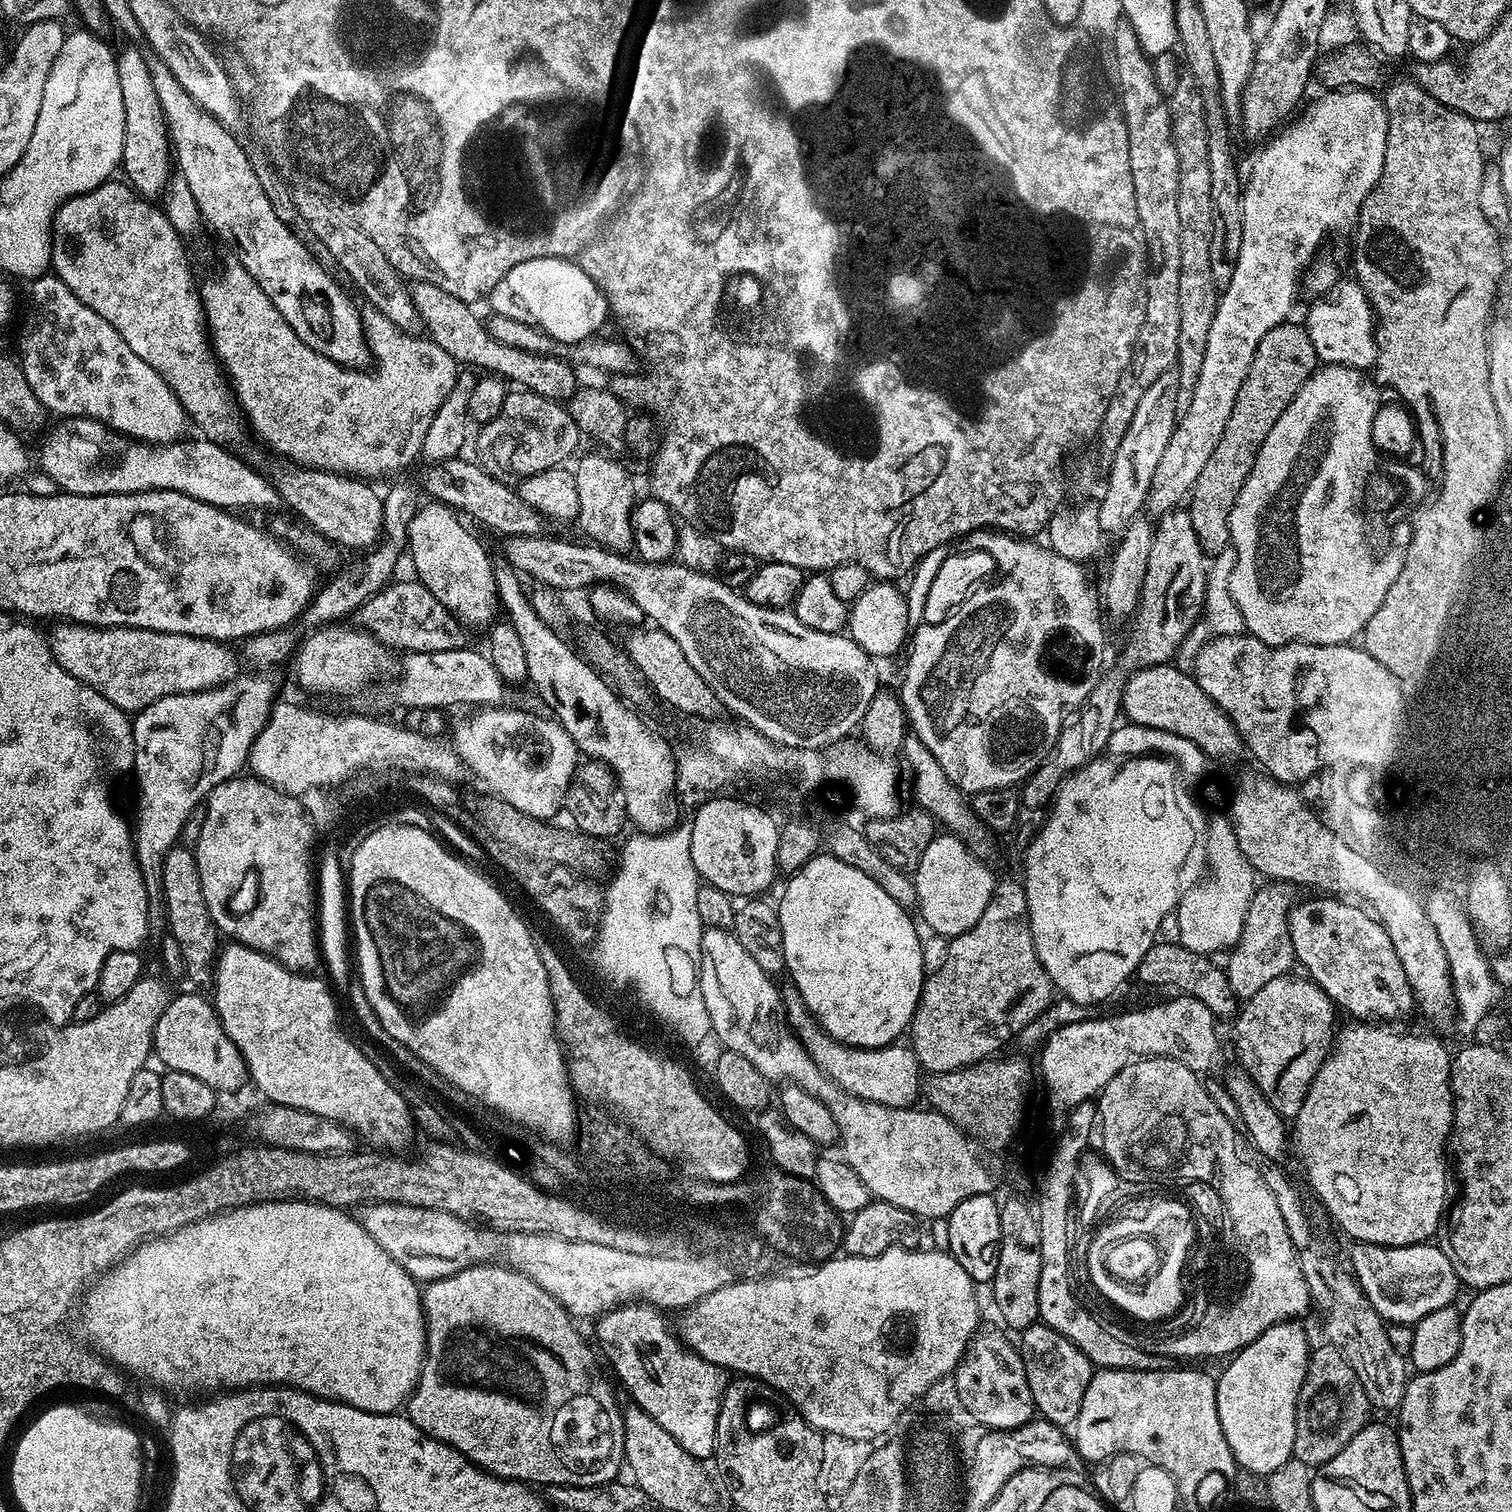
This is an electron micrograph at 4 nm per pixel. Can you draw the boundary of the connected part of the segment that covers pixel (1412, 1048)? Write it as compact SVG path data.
M1348 1022L1348 1025L1344 1029L1341 1027L1339 1031L1335 1033L1334 1043L1328 1053L1328 1056L1322 1062L1322 1066L1318 1070L1318 1074L1314 1079L1312 1079L1312 1085L1308 1087L1308 1093L1306 1098L1302 1102L1302 1106L1298 1110L1298 1114L1294 1117L1293 1126L1290 1128L1290 1140L1294 1145L1296 1143L1296 1152L1300 1155L1300 1160L1304 1163L1304 1176L1308 1179L1308 1184L1312 1187L1312 1192L1314 1195L1320 1199L1320 1204L1325 1208L1326 1211L1332 1215L1332 1220L1341 1228L1344 1232L1349 1232L1352 1235L1351 1239L1353 1241L1360 1241L1362 1243L1376 1243L1378 1246L1390 1247L1408 1247L1414 1246L1415 1244L1422 1244L1433 1239L1432 1235L1440 1228L1440 1219L1445 1219L1446 1209L1450 1204L1450 1196L1448 1200L1448 1172L1450 1164L1444 1161L1444 1152L1446 1156L1446 1145L1449 1143L1450 1137L1452 1135L1452 1126L1456 1119L1456 1106L1454 1103L1454 1097L1452 1094L1452 1056L1450 1052L1444 1049L1444 1044L1436 1036L1427 1036L1424 1032L1407 1032L1406 1029L1400 1028L1404 1026L1397 1026L1392 1022Z

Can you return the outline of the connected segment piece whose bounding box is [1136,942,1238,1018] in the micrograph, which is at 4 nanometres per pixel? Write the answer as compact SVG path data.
M1157 942L1144 955L1142 962L1136 967L1136 976L1144 984L1149 984L1152 988L1176 988L1177 993L1198 998L1212 1011L1212 1015L1217 1018L1229 1016L1235 1017L1238 1012L1237 993L1233 992L1228 973L1223 967L1215 964L1215 959L1194 954L1194 950L1186 950L1178 942L1163 944Z

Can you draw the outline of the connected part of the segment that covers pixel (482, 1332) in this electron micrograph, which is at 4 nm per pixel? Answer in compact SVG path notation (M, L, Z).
M485 1262L475 1264L458 1274L450 1274L441 1280L433 1280L423 1289L424 1325L428 1331L428 1347L424 1354L424 1365L420 1371L420 1380L406 1401L406 1415L427 1436L449 1444L451 1448L471 1460L477 1468L491 1472L501 1480L515 1480L525 1486L551 1486L569 1484L570 1486L598 1486L611 1484L617 1479L624 1458L624 1414L616 1409L616 1396L604 1377L605 1369L594 1351L593 1345L580 1337L576 1329L577 1321L542 1286L538 1286L526 1274L509 1268L503 1262Z

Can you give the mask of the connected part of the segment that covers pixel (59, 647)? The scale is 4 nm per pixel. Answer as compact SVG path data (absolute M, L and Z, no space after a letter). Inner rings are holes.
M60 622L55 627L52 636L50 632L50 643L56 661L74 678L129 714L140 713L167 695L210 690L238 675L235 654L219 640L145 628L94 628L71 622Z

